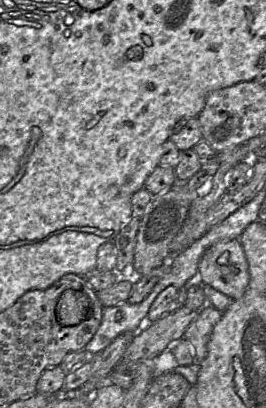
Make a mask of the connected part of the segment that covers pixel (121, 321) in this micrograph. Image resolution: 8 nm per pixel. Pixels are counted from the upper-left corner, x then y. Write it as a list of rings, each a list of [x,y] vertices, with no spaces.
[[[159,292],[150,294],[138,304],[123,302],[116,306],[104,307],[102,322],[92,340],[86,345],[89,354],[98,354],[113,340],[125,332],[138,332],[141,320],[158,297]]]

